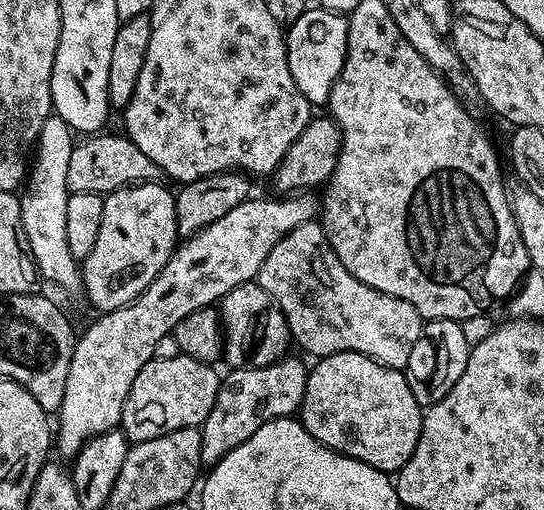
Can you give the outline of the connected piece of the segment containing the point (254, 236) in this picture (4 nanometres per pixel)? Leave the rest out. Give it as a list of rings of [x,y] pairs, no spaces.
[[[313,191],[273,197],[249,198],[225,213],[220,220],[186,236],[172,251],[161,273],[157,273],[155,280],[132,303],[102,312],[95,317],[99,319],[93,320],[81,331],[75,340],[73,361],[69,361],[69,377],[65,377],[65,397],[61,397],[57,412],[57,451],[59,447],[64,460],[74,460],[89,440],[104,435],[106,431],[116,430],[122,424],[125,397],[129,397],[129,389],[133,389],[133,377],[141,373],[149,360],[156,358],[155,346],[166,335],[168,338],[180,321],[197,309],[218,304],[229,292],[237,289],[237,285],[252,282],[258,276],[261,265],[265,265],[265,257],[273,253],[273,245],[277,245],[277,241],[281,241],[297,225],[312,222],[321,209],[320,198]]]

